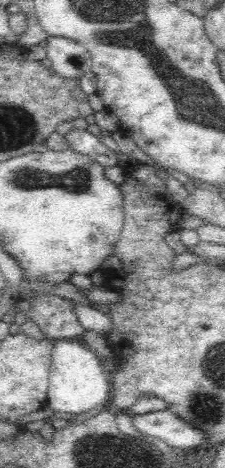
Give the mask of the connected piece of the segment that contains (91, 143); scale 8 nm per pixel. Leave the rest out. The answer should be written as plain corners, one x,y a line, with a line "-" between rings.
71,130
67,136
69,142
69,150
79,152
83,156
89,156
93,162
101,164
103,168
111,168
119,164
119,156
113,154
111,150
107,150
97,136
91,136
87,130

